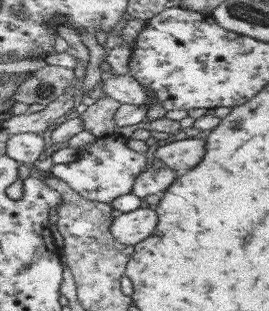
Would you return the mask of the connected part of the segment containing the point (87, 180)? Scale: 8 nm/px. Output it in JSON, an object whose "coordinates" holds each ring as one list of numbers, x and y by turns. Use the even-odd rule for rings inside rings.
{"coordinates":[[114,133,110,136,97,138,79,151,77,161,60,164,59,168,51,170,51,175,67,182,76,192,87,197,87,200,112,204,118,197,131,193,137,178,148,169,147,165,149,165,147,155,131,149,127,142,128,139]]}

